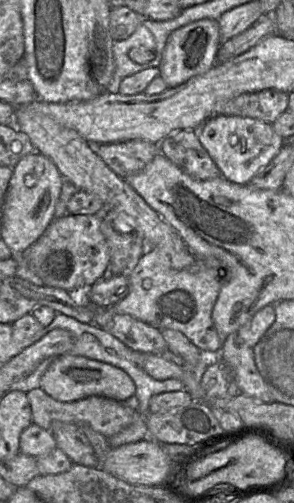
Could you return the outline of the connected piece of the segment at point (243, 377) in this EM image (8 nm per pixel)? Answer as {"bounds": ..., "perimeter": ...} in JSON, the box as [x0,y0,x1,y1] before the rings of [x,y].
{"bounds":[222,305,276,403],"perimeter":[[[267,305],[256,312],[247,324],[228,335],[223,343],[222,360],[233,370],[240,393],[265,403],[272,403],[275,401],[256,367],[253,349],[261,337],[274,323],[275,319],[276,313],[274,305]]]}

